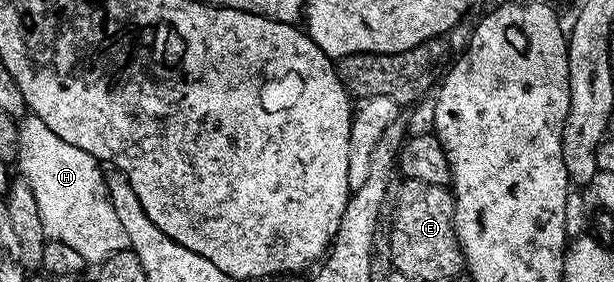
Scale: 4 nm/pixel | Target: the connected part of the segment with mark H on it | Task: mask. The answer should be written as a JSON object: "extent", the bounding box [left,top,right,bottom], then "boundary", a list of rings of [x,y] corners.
{"extent":[19,114,131,265],"boundary":[[[30,114],[25,121],[19,127],[19,135],[25,138],[25,156],[21,159],[21,167],[34,189],[48,238],[71,245],[89,265],[100,265],[115,253],[126,250],[130,246],[131,236],[121,220],[121,214],[117,212],[116,204],[110,198],[107,175],[102,164],[91,153],[59,137],[38,115]]]}

